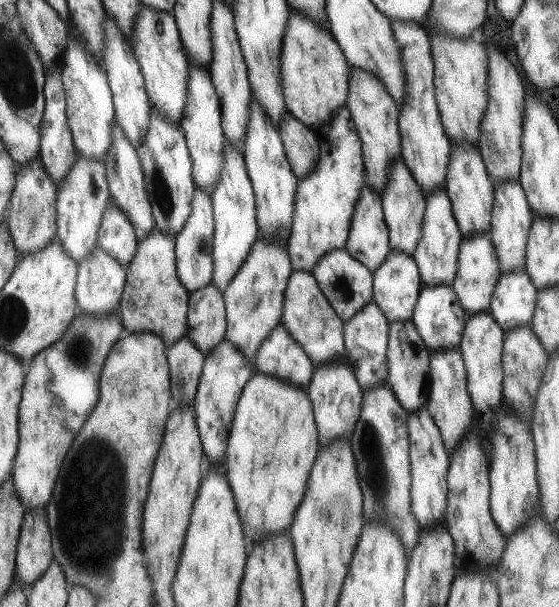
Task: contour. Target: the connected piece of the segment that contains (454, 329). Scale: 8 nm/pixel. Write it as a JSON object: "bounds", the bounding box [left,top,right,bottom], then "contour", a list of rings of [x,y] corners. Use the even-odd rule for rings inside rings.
{"bounds":[411,284,466,353],"contour":[[[420,284],[418,299],[414,303],[411,320],[429,353],[434,353],[438,349],[459,349],[462,327],[466,323],[465,318],[464,309],[462,309],[460,301],[454,295],[451,287],[448,285]]]}

